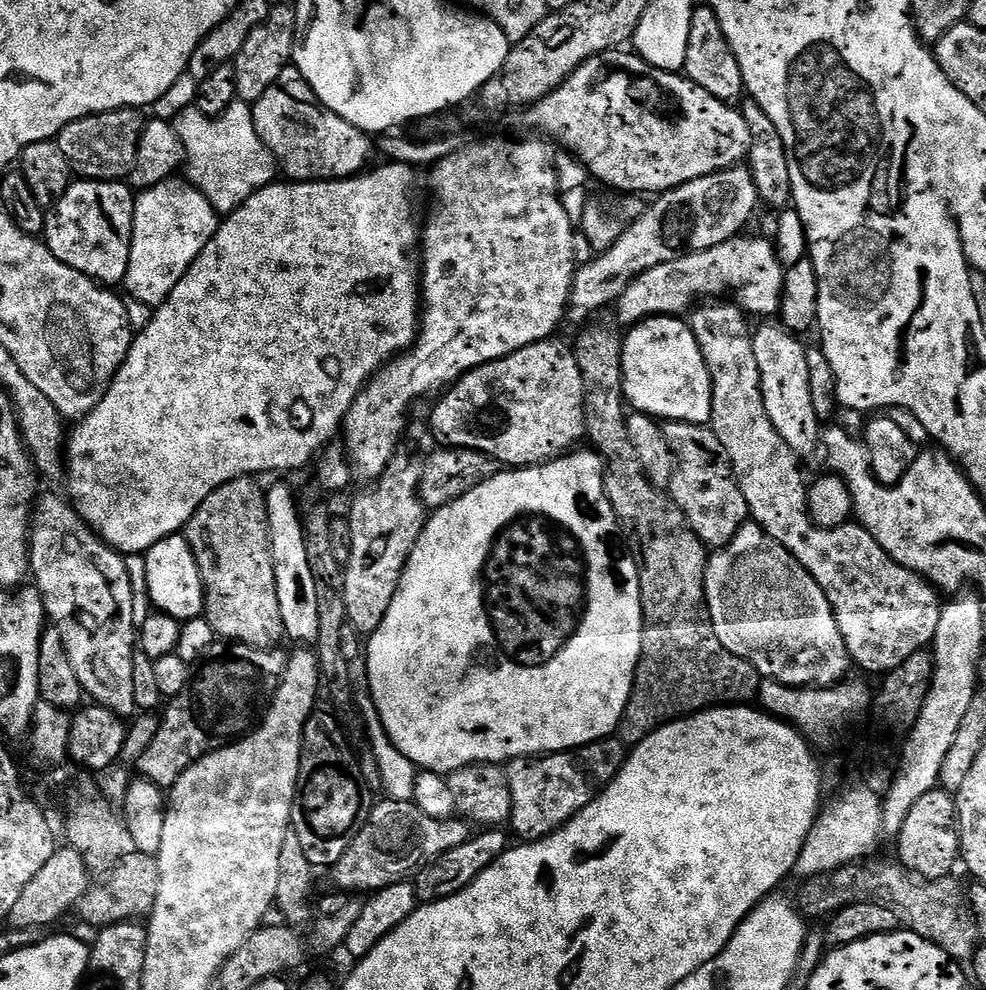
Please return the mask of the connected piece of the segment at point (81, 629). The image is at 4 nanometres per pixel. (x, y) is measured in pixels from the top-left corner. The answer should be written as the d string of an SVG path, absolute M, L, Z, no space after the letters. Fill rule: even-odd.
M43 492L30 516L30 576L40 591L47 619L66 642L70 666L78 673L85 697L118 717L135 717L132 656L138 651L138 616L136 620L127 559L80 519L67 495Z

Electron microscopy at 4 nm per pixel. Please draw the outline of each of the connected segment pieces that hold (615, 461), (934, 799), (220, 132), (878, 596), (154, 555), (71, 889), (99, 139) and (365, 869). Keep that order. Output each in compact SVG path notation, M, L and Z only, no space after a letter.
M585 327L580 337L574 343L574 351L576 361L578 362L578 370L582 370L582 390L584 391L584 427L586 429L587 439L593 440L595 451L599 452L600 459L605 461L604 465L604 493L606 498L610 498L610 506L616 515L616 523L620 525L620 531L632 553L636 557L636 565L640 571L640 601L642 602L642 610L644 611L644 629L642 630L642 654L640 661L636 667L636 677L632 683L632 693L626 702L626 710L624 716L620 719L620 727L618 729L618 738L625 746L635 746L643 742L651 732L658 731L664 724L670 724L673 720L683 720L685 716L694 716L697 712L707 712L708 709L717 706L748 706L759 697L760 694L760 671L750 662L746 662L742 658L738 658L734 654L730 654L730 650L726 650L726 646L722 646L722 642L718 642L718 634L714 634L714 626L710 618L710 610L708 609L708 599L706 598L706 590L704 589L704 579L706 578L706 566L708 565L709 549L698 538L698 534L694 534L694 530L686 522L686 518L682 514L682 510L672 501L671 495L667 491L655 488L653 484L646 478L646 474L642 470L642 466L638 462L638 450L634 450L634 442L630 442L630 430L628 429L628 416L626 409L626 401L624 399L624 375L622 374L622 350L624 349L624 341L621 333L616 333L615 327L612 328L588 328Z
M937 786L932 791L922 794L918 802L914 802L910 814L906 814L906 822L902 822L902 830L894 837L899 863L927 880L937 880L943 876L953 875L960 854L959 811L956 809L956 798L951 792L945 792Z
M238 98L230 110L218 118L210 118L191 106L174 119L176 133L184 147L187 183L198 189L218 214L233 212L246 198L273 183L278 176L273 156L255 129L252 107Z
M728 302L701 303L691 313L690 327L712 379L710 427L722 442L730 471L742 490L742 498L746 498L748 515L822 586L836 612L851 663L864 672L892 672L910 654L931 645L938 630L941 597L923 576L894 562L860 523L849 522L837 528L817 528L813 524L808 513L808 484L796 469L798 457L766 414L749 317L739 304L724 303Z
M177 534L162 538L153 548L143 553L144 584L152 599L152 608L179 620L198 620L204 615L204 583L198 562L188 545L187 535Z
M67 846L57 847L55 854L34 874L30 886L22 890L18 902L14 902L14 910L10 910L8 920L12 928L38 928L47 930L51 924L56 924L69 911L75 909L76 904L90 887L90 873L86 862L82 862L82 854L78 850Z
M119 108L109 112L96 112L70 122L55 137L66 162L70 162L73 173L82 180L123 181L134 166L138 154L138 142L144 133L145 117L137 109Z
M384 798L381 801L381 804L371 805L368 820L361 826L358 838L350 842L346 854L342 854L331 869L330 875L339 891L347 894L377 892L390 886L394 878L415 873L429 858L446 854L446 850L454 850L454 846L462 846L462 842L470 838L469 825L463 819L430 818L411 800Z

